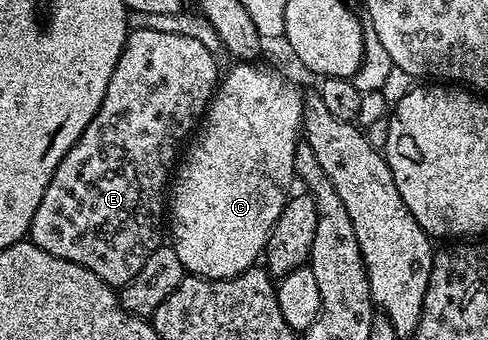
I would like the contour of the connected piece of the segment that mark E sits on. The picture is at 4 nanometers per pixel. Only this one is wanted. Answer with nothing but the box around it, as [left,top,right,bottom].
[28,28,219,290]

